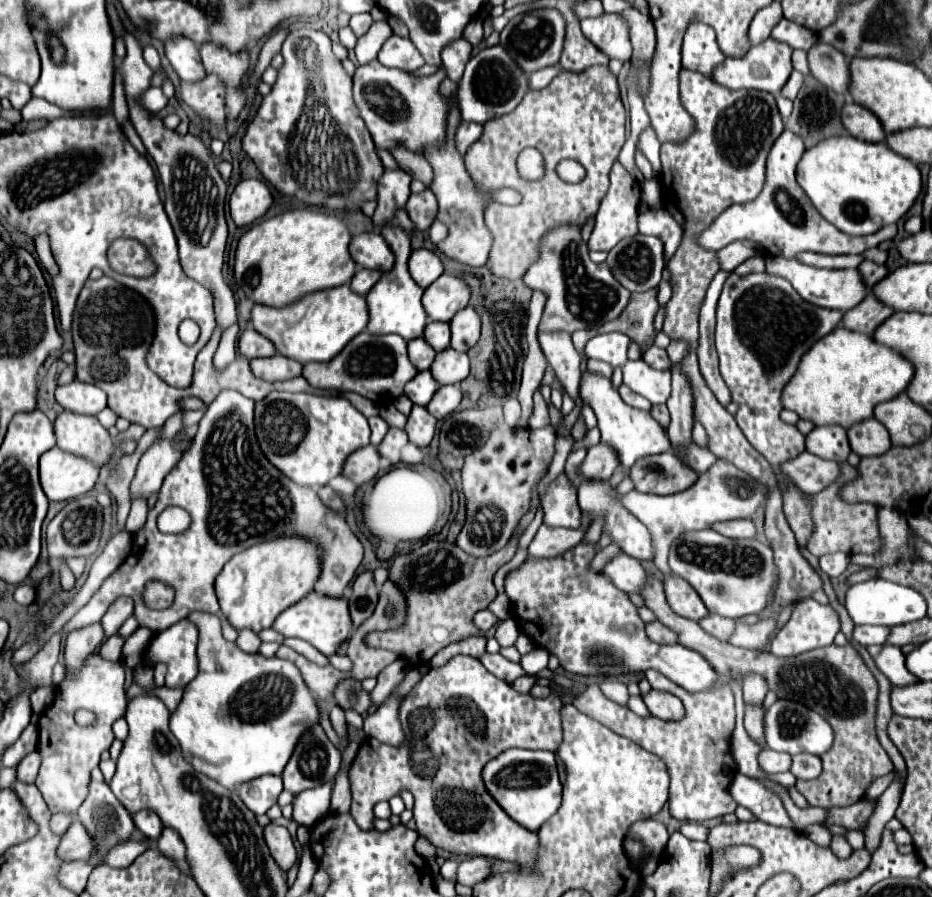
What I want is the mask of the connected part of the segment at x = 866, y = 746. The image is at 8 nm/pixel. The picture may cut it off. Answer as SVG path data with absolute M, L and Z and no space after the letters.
M648 576L646 584L638 590L644 598L646 608L656 614L664 626L676 632L678 644L702 652L708 660L712 660L714 670L722 676L744 676L746 672L758 672L768 680L768 686L778 694L778 698L798 700L804 702L808 708L816 710L824 716L834 728L834 744L832 748L820 756L822 758L822 774L816 780L798 780L796 790L808 800L810 806L822 808L842 808L858 802L864 794L864 788L894 770L892 760L888 758L886 750L880 746L874 730L874 714L876 714L876 698L878 698L878 684L864 664L862 656L850 646L824 646L810 652L804 652L794 658L776 658L774 654L760 654L744 648L736 648L728 642L716 640L708 632L700 628L698 622L686 620L674 614L664 598L662 582L656 576Z

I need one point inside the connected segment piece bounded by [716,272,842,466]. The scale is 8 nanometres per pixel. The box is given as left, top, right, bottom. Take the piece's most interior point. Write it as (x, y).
(759, 351)

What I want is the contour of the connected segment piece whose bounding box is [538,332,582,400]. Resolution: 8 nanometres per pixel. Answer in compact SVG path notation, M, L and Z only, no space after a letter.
M538 332L538 342L548 364L554 368L562 388L576 400L582 376L582 360L572 346L568 332Z

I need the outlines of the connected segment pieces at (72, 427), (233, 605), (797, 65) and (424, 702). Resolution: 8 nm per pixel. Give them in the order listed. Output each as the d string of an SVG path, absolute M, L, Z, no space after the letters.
M62 412L56 418L54 432L58 448L88 458L98 466L104 466L114 454L114 442L96 416Z
M302 534L278 536L276 540L246 548L244 552L232 556L216 578L220 612L236 630L250 628L252 632L260 632L270 628L280 612L314 590L314 584L320 578L320 564L320 546Z
M794 50L792 64L794 64L794 70L798 70L802 74L810 74L810 70L808 70L808 52L806 50Z
M454 656L446 666L432 668L408 694L400 706L400 722L404 728L404 742L400 746L380 744L378 740L366 738L352 762L350 784L352 784L352 816L362 830L372 830L372 808L396 796L402 788L414 794L413 819L417 831L424 834L434 846L444 848L452 854L488 856L498 860L510 860L516 864L530 864L538 848L536 832L526 830L514 822L496 800L486 792L482 782L482 768L506 748L528 748L528 750L552 750L562 742L560 726L562 700L558 694L546 698L534 698L512 688L506 680L490 674L478 658Z

